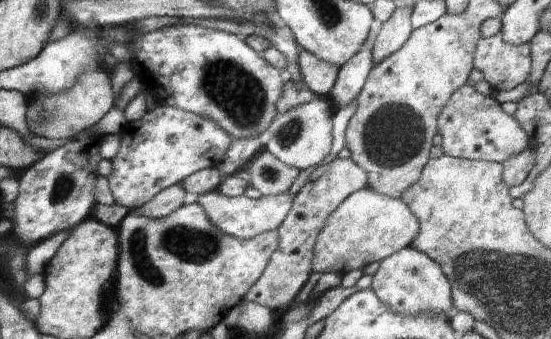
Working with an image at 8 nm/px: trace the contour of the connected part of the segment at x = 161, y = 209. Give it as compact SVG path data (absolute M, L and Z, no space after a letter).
M174 184L160 193L157 193L148 203L138 209L131 210L130 213L143 215L150 219L161 218L170 215L181 205L184 205L186 191L182 184Z

